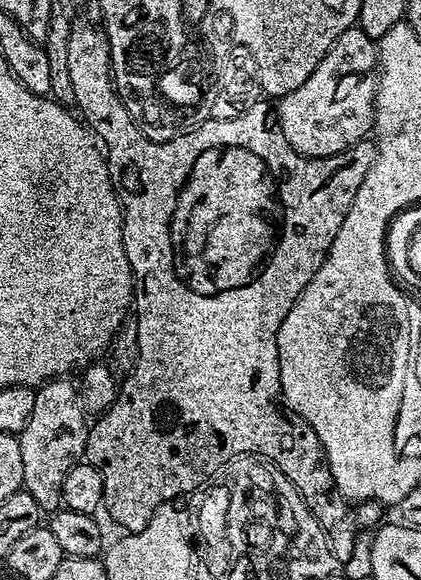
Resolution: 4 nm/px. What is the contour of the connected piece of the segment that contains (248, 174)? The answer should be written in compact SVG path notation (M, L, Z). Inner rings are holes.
M86 21L73 22L68 39L68 76L72 78L72 91L76 91L77 112L84 118L85 124L100 138L104 146L106 166L110 168L110 178L116 182L116 188L120 194L123 208L124 251L128 255L130 270L134 273L136 282L132 313L139 327L139 357L135 361L135 367L130 376L121 382L117 397L110 408L89 426L86 435L84 457L89 465L96 467L96 471L100 471L100 479L104 483L102 496L104 513L107 513L122 528L122 531L126 533L140 531L148 527L148 519L156 515L161 505L177 502L179 500L177 497L182 497L193 489L201 490L207 484L206 477L212 476L214 469L221 467L222 461L230 461L241 453L250 453L246 455L257 455L282 472L285 480L302 496L304 503L310 509L310 514L317 519L320 527L326 532L326 538L330 540L330 549L336 555L336 559L341 562L348 561L352 555L353 545L358 541L360 534L358 521L362 525L377 526L383 520L381 519L383 506L377 501L364 501L355 508L358 509L355 513L350 510L351 502L334 486L334 476L329 465L326 464L326 452L316 431L312 431L312 427L300 414L291 413L284 404L278 362L278 332L280 323L284 323L288 311L292 311L292 307L298 302L300 295L316 275L316 271L320 271L324 259L330 254L332 243L344 223L344 215L348 215L348 207L352 207L352 199L356 199L356 191L360 191L360 183L364 183L364 175L368 175L372 167L376 152L375 142L370 139L357 141L352 148L331 157L302 157L291 147L288 139L284 139L284 131L278 125L277 116L272 112L271 106L269 109L265 105L267 102L262 99L236 119L223 121L211 119L202 125L197 125L188 133L172 138L171 141L148 139L140 131L140 127L135 125L132 115L128 115L124 103L118 97L118 91L114 88L112 80L110 44L106 38L106 31L105 28L95 25L89 25Z

